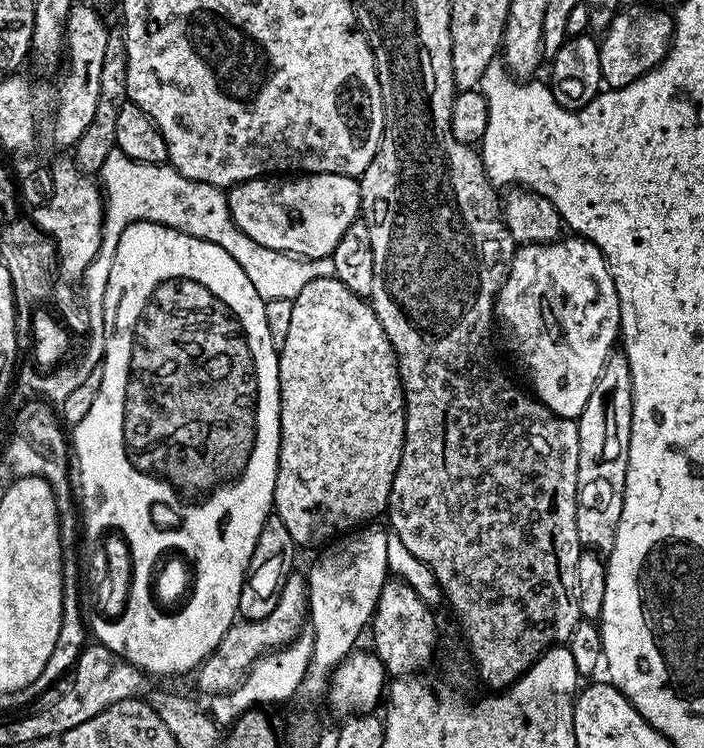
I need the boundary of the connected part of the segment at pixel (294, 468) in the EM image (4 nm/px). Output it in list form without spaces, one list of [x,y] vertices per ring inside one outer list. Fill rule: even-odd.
[[[332,277],[314,278],[312,282],[302,287],[297,296],[291,299],[292,309],[290,317],[290,331],[288,331],[286,342],[278,350],[280,357],[280,457],[278,458],[278,470],[276,471],[276,485],[274,486],[274,514],[278,518],[282,518],[282,522],[286,525],[286,530],[290,530],[290,538],[294,538],[297,546],[304,544],[320,544],[331,541],[333,538],[339,537],[341,534],[351,532],[353,528],[361,527],[369,522],[377,519],[376,515],[383,513],[388,507],[388,499],[390,498],[390,486],[394,482],[394,474],[398,470],[398,462],[402,454],[402,446],[404,445],[404,391],[400,385],[400,375],[398,374],[398,366],[396,365],[396,355],[392,349],[390,338],[386,334],[386,330],[382,330],[382,322],[378,322],[378,314],[372,308],[371,303],[365,297],[354,294],[354,290],[348,290],[346,286],[342,286],[342,282]]]

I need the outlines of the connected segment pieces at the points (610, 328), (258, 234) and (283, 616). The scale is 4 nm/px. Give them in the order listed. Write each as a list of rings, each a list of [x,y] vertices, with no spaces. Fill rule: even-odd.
[[[560,238],[547,244],[525,244],[517,247],[512,264],[508,267],[508,276],[504,279],[504,285],[500,287],[499,294],[496,295],[494,316],[499,327],[501,324],[508,331],[508,336],[512,339],[513,346],[516,347],[516,356],[524,363],[524,368],[528,371],[529,378],[532,379],[533,389],[531,388],[531,391],[536,399],[541,400],[554,415],[564,416],[567,420],[576,420],[586,406],[586,398],[590,398],[590,390],[594,390],[594,382],[598,382],[598,374],[602,374],[602,366],[606,366],[608,357],[617,347],[620,336],[620,303],[618,302],[618,290],[614,286],[614,278],[610,274],[604,256],[598,250],[598,246],[594,246],[583,238],[564,239]]]
[[[313,172],[311,174],[296,174],[291,178],[261,178],[258,180],[247,180],[241,184],[235,184],[226,192],[230,214],[234,222],[241,228],[242,232],[249,235],[254,242],[269,247],[270,250],[286,252],[291,256],[301,257],[306,260],[316,260],[332,255],[334,246],[338,246],[338,238],[346,234],[346,226],[350,226],[361,215],[360,210],[360,182],[355,176],[343,176],[342,174],[326,174],[325,172]]]
[[[293,574],[282,586],[278,606],[274,606],[274,610],[269,616],[261,620],[241,619],[232,624],[230,630],[226,630],[222,642],[218,642],[216,651],[206,657],[200,663],[199,668],[195,669],[194,677],[196,676],[197,686],[217,698],[232,692],[248,677],[249,670],[261,656],[288,647],[301,632],[305,631],[308,615],[307,579],[303,575]]]

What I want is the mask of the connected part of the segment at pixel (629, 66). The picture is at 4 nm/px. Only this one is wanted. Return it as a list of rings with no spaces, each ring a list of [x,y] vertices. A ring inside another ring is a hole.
[[[635,6],[617,12],[614,22],[599,41],[603,83],[609,89],[621,88],[658,67],[672,47],[673,27],[673,13],[660,8]]]

